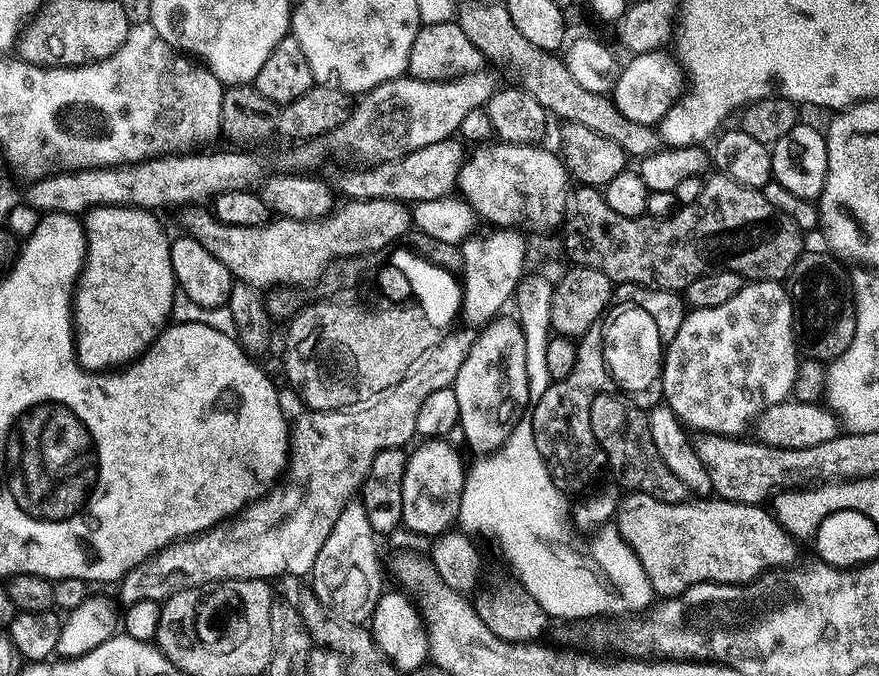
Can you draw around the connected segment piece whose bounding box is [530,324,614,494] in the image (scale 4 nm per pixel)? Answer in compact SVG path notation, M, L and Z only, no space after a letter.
M595 324L585 336L579 337L578 362L574 370L565 380L551 381L546 394L531 405L530 419L538 454L542 454L546 470L561 494L586 491L603 472L605 475L608 468L606 454L590 427L590 406L594 398L614 389L612 374L606 370L606 364L608 358L600 358L598 324Z

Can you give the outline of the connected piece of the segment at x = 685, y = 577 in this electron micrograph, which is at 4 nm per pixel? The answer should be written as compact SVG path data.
M639 494L623 498L614 518L615 527L642 562L657 597L676 598L696 584L742 586L780 565L790 565L796 556L793 537L760 504L736 504L719 498L667 504Z

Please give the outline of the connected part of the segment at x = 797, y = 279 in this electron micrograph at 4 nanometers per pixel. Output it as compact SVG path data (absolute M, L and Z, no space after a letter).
M805 251L800 259L791 265L792 334L796 338L797 349L807 359L831 362L848 349L856 333L856 299L852 293L852 281L846 268L844 272L845 265L835 255L824 252Z

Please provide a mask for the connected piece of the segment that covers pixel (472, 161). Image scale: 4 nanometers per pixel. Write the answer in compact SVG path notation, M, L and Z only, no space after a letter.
M503 142L488 144L469 155L458 171L458 192L463 201L472 208L482 221L489 220L492 226L512 226L516 211L520 208L520 170L518 152L513 145Z

